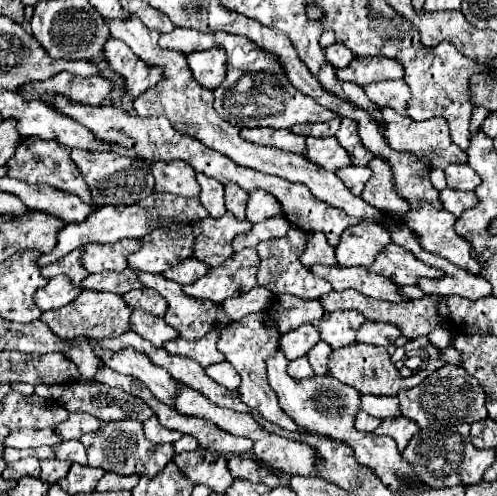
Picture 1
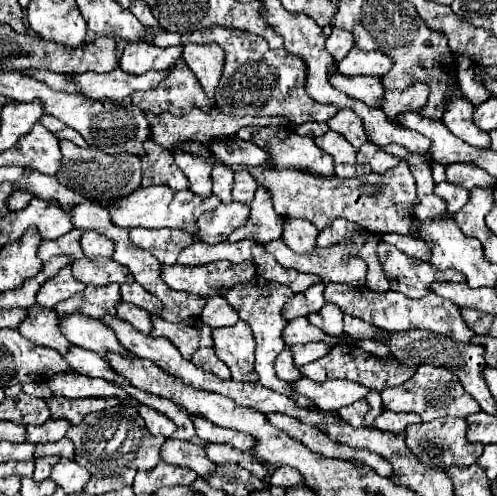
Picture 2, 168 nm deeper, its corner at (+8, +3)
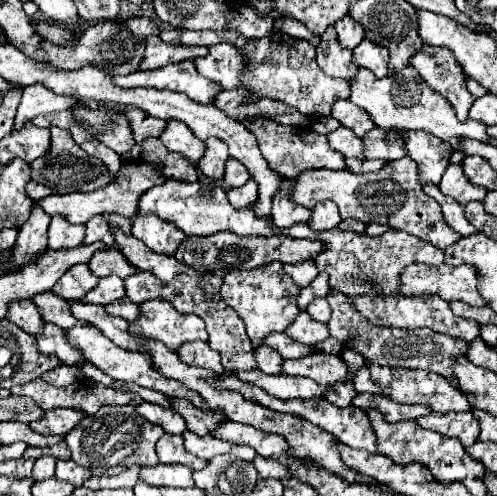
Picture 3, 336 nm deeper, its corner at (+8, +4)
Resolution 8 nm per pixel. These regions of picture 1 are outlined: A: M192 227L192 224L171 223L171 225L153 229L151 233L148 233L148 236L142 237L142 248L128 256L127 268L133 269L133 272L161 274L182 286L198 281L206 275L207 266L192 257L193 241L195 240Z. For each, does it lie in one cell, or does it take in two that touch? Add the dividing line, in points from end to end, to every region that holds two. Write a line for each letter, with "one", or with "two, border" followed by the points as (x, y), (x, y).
A: two, border (191, 257), (184, 258), (178, 264), (164, 270), (161, 274)

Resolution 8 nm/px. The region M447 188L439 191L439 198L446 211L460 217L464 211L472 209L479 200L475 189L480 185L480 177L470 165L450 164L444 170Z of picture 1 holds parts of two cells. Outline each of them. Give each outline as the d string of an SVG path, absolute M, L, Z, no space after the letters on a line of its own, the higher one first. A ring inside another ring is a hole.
M450 164L444 173L449 189L475 191L481 183L480 177L467 164Z
M444 188L439 191L439 198L442 206L446 211L460 217L464 211L472 209L479 200L475 191L460 191L455 189Z

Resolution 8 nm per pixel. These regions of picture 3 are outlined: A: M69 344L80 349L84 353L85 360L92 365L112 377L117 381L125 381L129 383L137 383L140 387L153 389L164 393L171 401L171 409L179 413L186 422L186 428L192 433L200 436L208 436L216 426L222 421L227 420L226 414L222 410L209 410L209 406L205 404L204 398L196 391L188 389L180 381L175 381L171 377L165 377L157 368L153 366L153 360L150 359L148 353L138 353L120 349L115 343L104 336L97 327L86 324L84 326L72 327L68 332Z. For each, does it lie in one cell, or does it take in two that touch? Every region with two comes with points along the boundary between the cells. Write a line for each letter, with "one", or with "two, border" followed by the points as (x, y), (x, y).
A: two, border (169, 398), (186, 398), (198, 408), (208, 410)

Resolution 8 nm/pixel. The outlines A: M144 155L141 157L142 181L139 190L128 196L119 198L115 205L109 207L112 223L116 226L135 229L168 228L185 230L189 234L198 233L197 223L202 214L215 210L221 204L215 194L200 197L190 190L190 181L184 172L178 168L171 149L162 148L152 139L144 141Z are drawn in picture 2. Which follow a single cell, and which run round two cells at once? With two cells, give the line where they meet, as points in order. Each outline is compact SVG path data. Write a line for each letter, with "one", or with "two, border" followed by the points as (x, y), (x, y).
A: two, border (141, 187), (152, 184), (164, 184), (177, 190), (189, 189)

